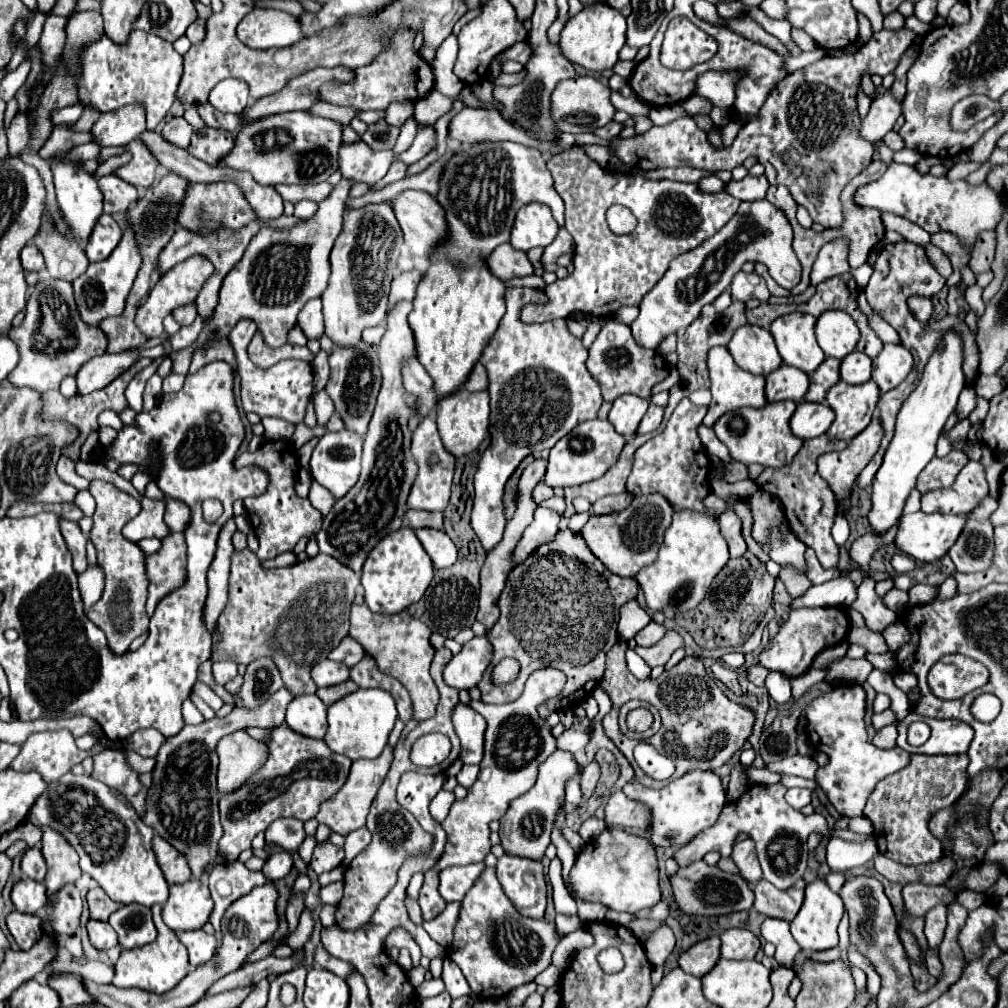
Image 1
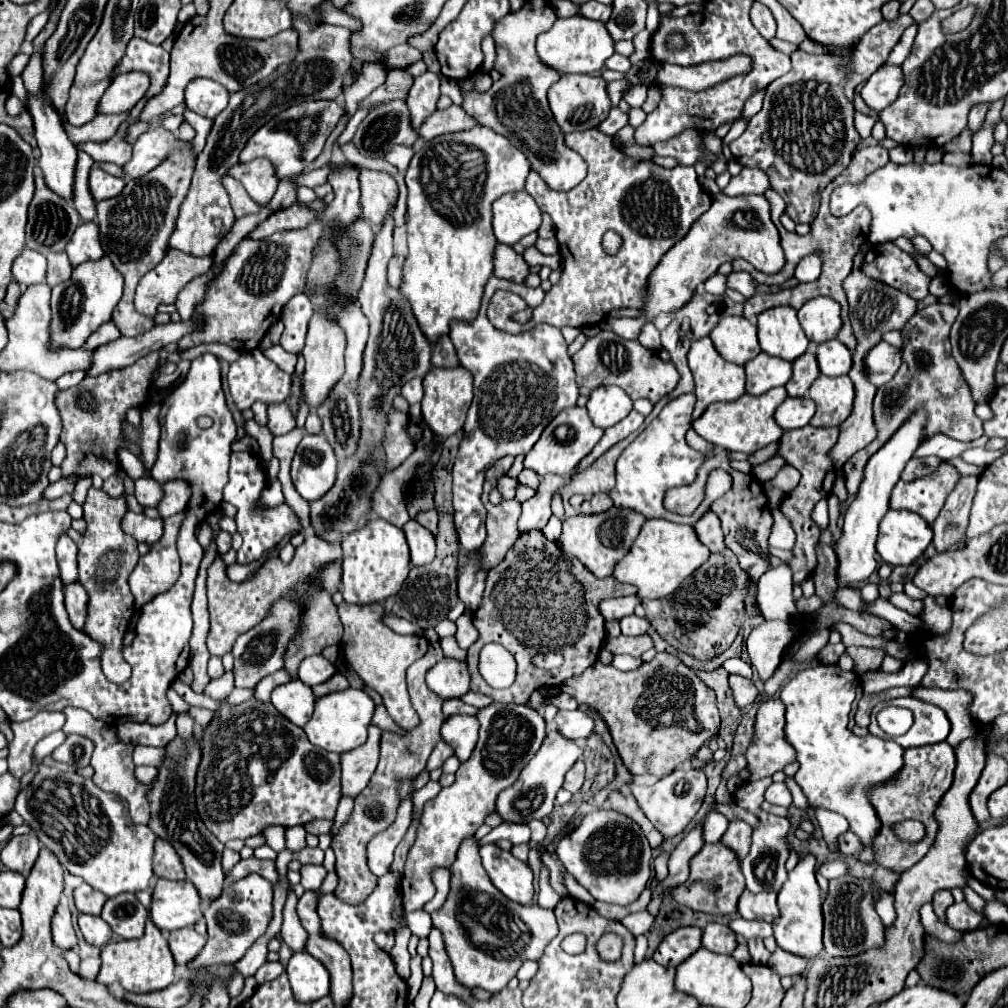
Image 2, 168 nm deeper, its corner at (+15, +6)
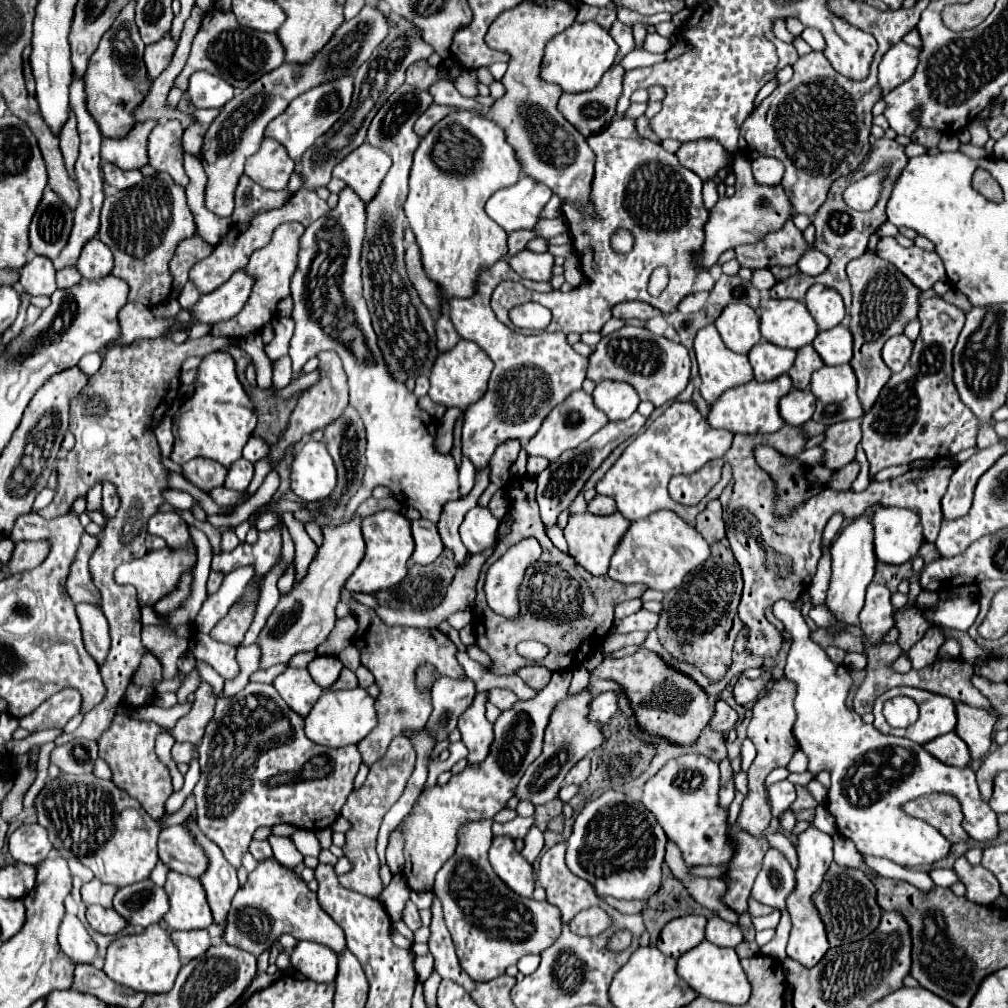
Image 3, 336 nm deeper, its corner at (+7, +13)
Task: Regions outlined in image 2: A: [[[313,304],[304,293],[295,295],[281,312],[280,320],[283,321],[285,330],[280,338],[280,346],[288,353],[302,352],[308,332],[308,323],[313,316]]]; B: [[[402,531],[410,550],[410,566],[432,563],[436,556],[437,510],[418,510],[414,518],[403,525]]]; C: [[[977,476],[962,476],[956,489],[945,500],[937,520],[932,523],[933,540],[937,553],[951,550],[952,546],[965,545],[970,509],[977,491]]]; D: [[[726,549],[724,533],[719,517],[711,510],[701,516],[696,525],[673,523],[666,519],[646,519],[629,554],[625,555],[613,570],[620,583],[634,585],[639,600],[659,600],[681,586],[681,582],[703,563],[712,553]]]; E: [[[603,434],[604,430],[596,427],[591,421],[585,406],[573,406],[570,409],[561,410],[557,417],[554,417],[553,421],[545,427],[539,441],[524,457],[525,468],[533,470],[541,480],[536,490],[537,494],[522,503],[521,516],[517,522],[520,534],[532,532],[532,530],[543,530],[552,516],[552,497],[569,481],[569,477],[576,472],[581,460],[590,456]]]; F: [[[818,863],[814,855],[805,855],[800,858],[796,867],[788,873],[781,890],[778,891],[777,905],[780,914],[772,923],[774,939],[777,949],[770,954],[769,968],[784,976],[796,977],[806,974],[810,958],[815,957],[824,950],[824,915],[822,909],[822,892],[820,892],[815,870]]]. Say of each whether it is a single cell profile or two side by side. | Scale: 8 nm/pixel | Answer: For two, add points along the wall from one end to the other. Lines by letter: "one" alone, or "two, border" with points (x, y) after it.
A: one
B: two, border (413, 519), (425, 526), (435, 536)
C: one
D: two, border (694, 526), (696, 535), (711, 554)
E: two, border (568, 477), (545, 475), (541, 479)
F: two, border (777, 946), (793, 953), (809, 958)

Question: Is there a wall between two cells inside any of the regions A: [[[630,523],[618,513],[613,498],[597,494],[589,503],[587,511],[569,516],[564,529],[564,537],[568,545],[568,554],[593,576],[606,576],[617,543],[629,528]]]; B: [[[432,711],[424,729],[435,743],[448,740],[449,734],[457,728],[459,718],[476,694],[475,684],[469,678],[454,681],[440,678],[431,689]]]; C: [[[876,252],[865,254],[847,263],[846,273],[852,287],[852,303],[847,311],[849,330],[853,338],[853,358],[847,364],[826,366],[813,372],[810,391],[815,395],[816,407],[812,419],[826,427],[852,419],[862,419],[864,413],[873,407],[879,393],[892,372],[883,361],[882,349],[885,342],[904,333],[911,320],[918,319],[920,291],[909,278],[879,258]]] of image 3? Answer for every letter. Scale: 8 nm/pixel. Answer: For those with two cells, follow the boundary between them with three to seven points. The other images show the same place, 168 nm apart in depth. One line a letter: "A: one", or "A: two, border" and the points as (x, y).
A: two, border (587, 511), (596, 515), (609, 515), (616, 511)
B: one
C: two, border (848, 362), (856, 377), (857, 397), (865, 411)

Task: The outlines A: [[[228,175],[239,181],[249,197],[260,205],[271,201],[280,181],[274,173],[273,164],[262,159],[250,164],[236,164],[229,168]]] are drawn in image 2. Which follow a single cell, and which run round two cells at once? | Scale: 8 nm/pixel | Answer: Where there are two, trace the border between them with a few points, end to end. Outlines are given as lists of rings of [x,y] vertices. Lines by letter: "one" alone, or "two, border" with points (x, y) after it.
A: one

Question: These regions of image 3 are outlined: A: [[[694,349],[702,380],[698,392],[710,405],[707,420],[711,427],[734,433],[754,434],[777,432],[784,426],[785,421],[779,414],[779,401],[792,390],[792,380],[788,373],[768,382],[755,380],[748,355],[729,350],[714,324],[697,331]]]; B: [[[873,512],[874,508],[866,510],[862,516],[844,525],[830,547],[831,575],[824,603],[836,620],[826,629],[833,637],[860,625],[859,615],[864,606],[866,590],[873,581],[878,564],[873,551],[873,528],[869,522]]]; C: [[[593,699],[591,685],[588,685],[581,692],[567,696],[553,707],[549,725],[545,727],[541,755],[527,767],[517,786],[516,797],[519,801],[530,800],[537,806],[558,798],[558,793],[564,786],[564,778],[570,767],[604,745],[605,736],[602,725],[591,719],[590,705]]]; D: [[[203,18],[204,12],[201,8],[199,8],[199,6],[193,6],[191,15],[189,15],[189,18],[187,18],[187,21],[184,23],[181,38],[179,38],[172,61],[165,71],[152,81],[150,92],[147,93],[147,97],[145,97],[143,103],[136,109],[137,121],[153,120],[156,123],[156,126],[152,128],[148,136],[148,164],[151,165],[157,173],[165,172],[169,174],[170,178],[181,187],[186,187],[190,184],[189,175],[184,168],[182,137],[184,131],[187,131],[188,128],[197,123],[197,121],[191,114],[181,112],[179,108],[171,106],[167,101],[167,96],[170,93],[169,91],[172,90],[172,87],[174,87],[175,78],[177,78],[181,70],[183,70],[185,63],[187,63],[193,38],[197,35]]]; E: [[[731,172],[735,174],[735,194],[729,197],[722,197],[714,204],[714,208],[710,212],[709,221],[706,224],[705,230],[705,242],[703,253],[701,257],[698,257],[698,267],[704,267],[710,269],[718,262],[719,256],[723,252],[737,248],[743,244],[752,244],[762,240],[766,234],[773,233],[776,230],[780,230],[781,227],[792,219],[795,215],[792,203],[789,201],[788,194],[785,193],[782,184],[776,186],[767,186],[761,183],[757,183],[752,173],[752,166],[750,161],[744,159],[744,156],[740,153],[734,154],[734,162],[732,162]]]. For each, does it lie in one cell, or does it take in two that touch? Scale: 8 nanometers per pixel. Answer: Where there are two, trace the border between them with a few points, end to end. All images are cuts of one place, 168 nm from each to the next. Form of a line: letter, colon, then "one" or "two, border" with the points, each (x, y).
A: two, border (753, 379), (727, 389), (710, 405)
B: one
C: one
D: two, border (156, 123), (172, 118), (184, 130)
E: one

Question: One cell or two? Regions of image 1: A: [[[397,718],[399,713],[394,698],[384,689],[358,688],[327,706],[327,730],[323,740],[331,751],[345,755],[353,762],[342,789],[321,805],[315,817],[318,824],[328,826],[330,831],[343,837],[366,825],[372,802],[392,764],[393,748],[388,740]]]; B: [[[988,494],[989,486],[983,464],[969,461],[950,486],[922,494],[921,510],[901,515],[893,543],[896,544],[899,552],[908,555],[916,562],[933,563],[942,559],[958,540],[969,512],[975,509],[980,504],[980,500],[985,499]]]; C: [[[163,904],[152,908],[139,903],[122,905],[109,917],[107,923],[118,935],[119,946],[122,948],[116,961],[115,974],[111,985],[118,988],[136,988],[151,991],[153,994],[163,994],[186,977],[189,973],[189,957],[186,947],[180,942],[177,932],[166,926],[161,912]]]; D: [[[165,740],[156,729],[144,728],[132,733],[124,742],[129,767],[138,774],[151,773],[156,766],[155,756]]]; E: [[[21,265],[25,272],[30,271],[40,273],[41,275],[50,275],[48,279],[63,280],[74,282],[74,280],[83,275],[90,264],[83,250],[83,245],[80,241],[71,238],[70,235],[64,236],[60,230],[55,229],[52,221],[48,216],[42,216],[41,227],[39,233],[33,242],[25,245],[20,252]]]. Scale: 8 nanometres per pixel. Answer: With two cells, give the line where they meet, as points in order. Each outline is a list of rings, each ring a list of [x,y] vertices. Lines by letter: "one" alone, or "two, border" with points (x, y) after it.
A: two, border (387, 743), (374, 758), (357, 758), (353, 762)
B: two, border (920, 510), (924, 512), (942, 512), (944, 514), (967, 514)
C: two, border (151, 908), (156, 929), (154, 940), (133, 949), (122, 950)
D: two, border (126, 751), (129, 749), (141, 756), (154, 757)
E: two, border (33, 242), (42, 255), (46, 268), (45, 273)

